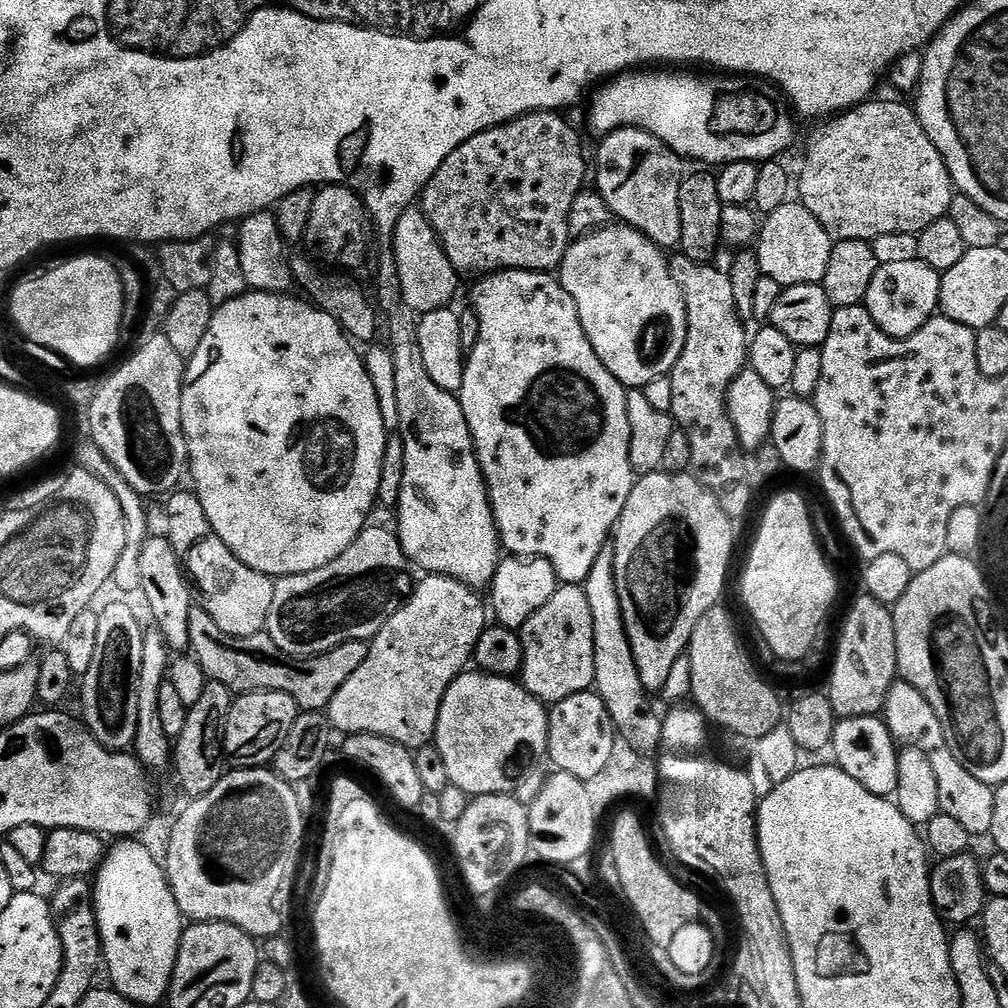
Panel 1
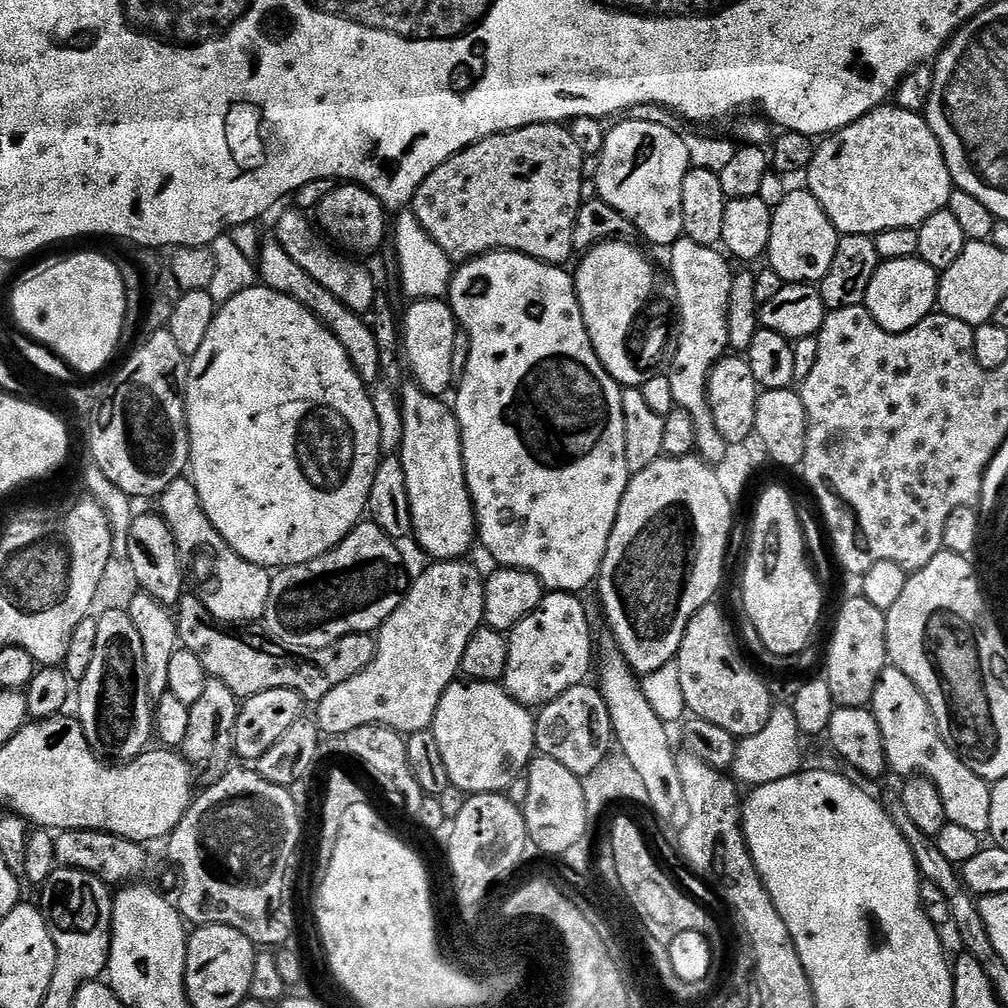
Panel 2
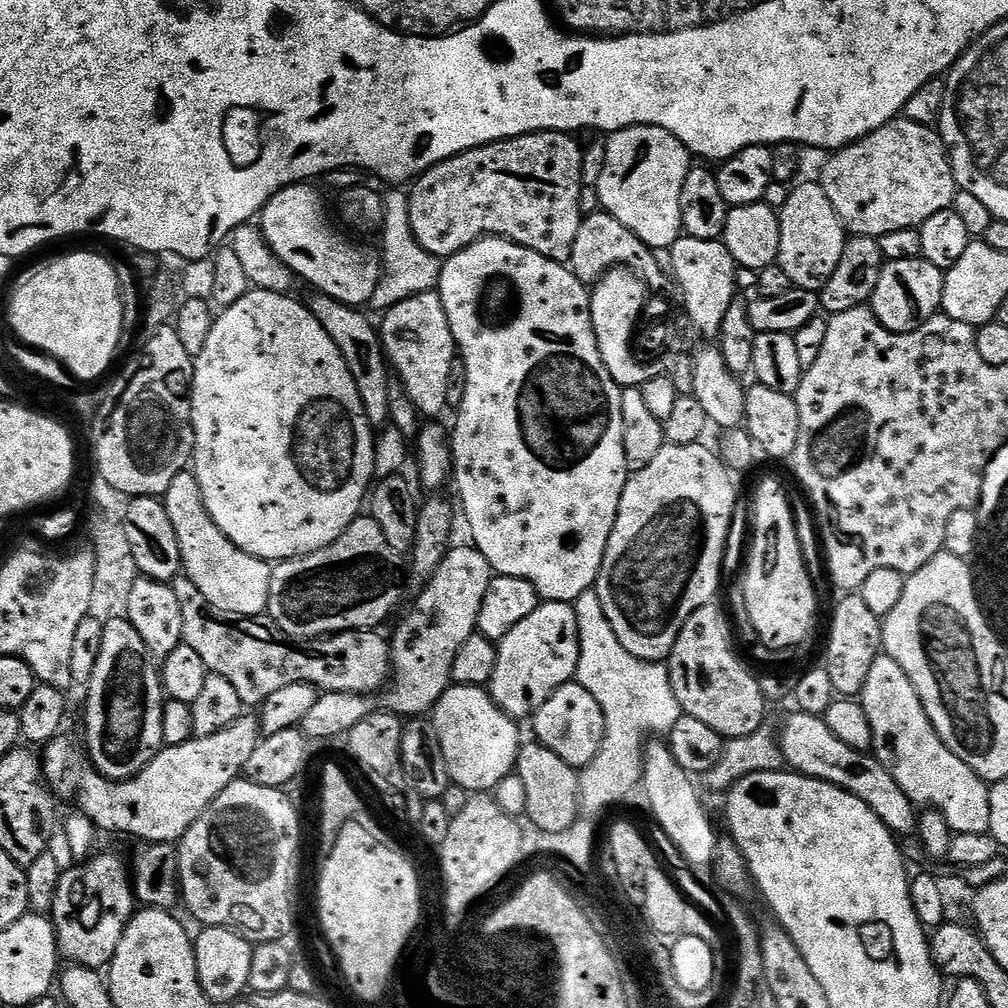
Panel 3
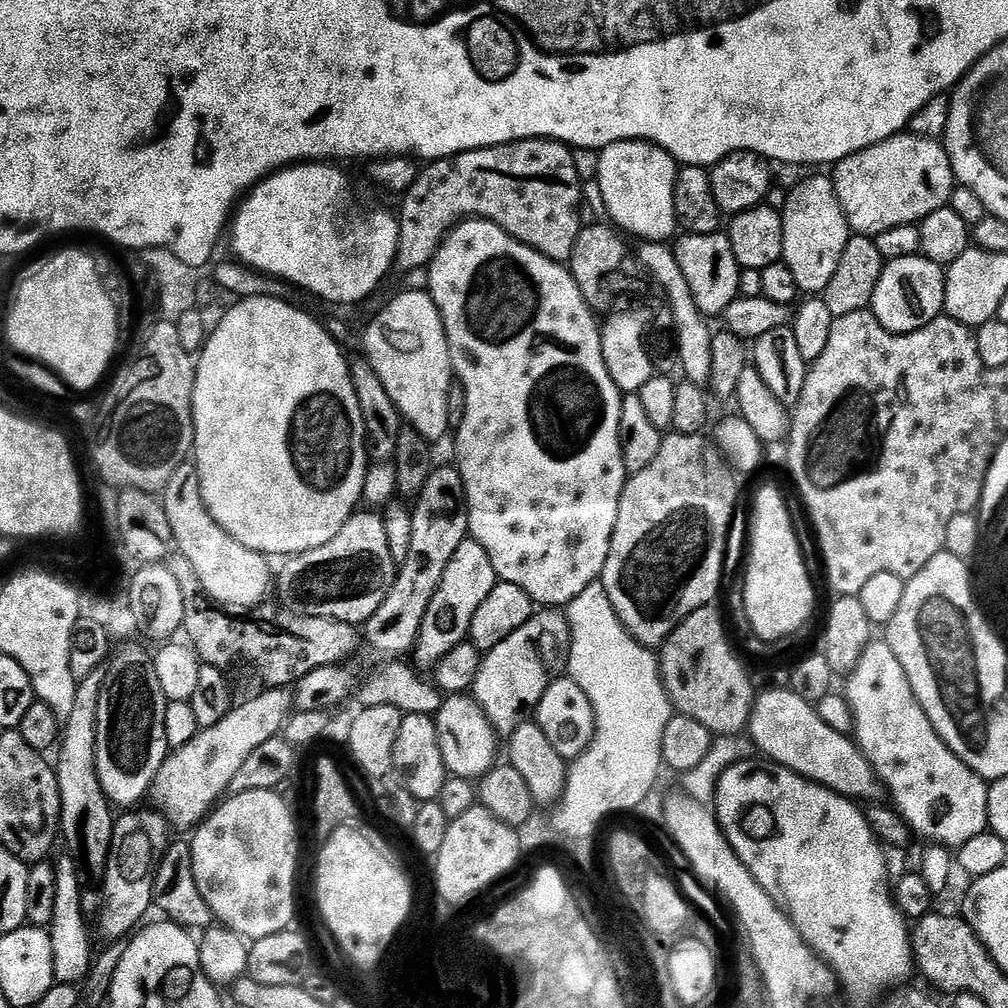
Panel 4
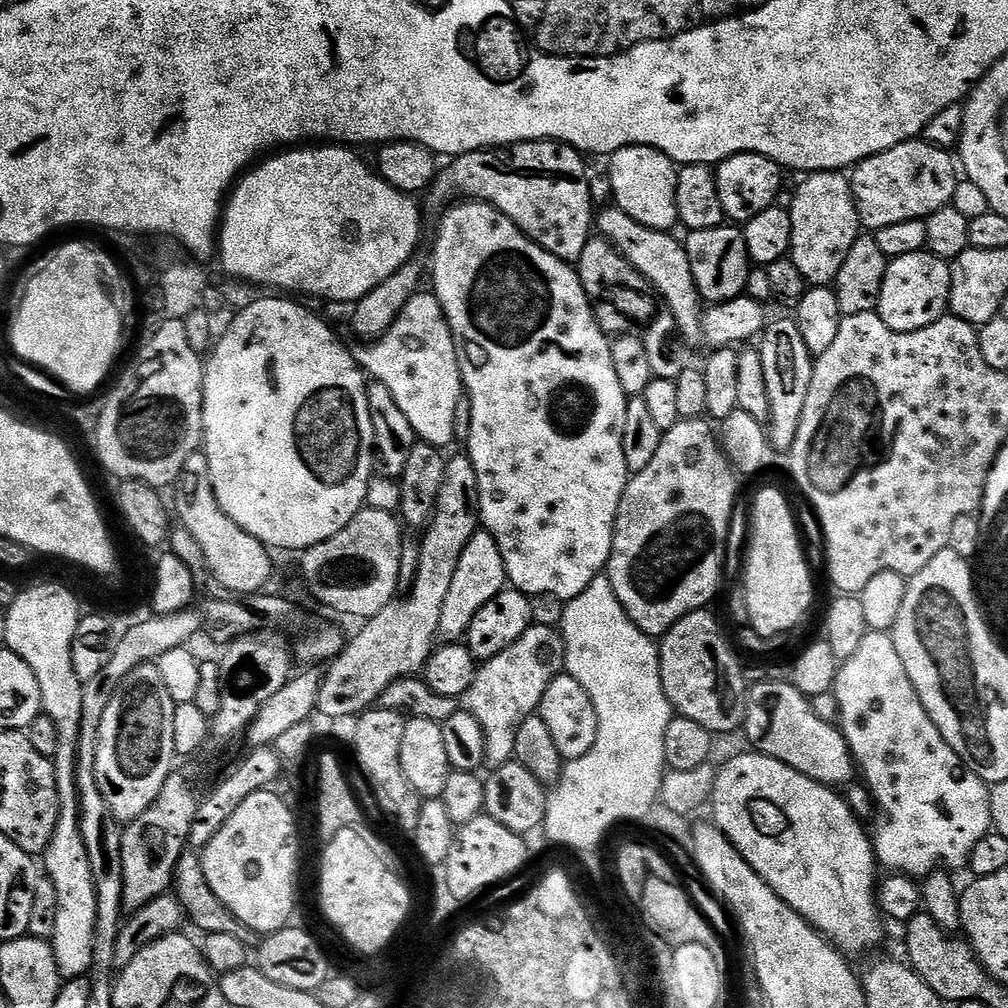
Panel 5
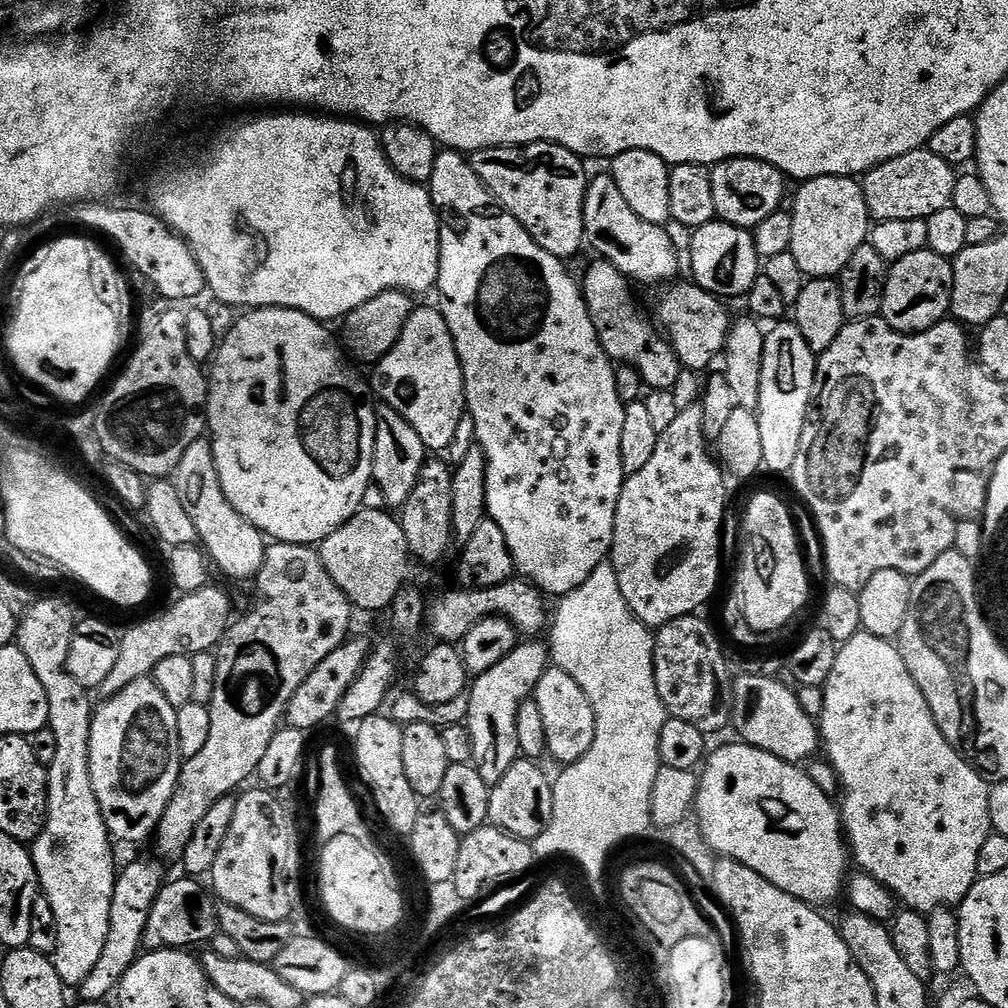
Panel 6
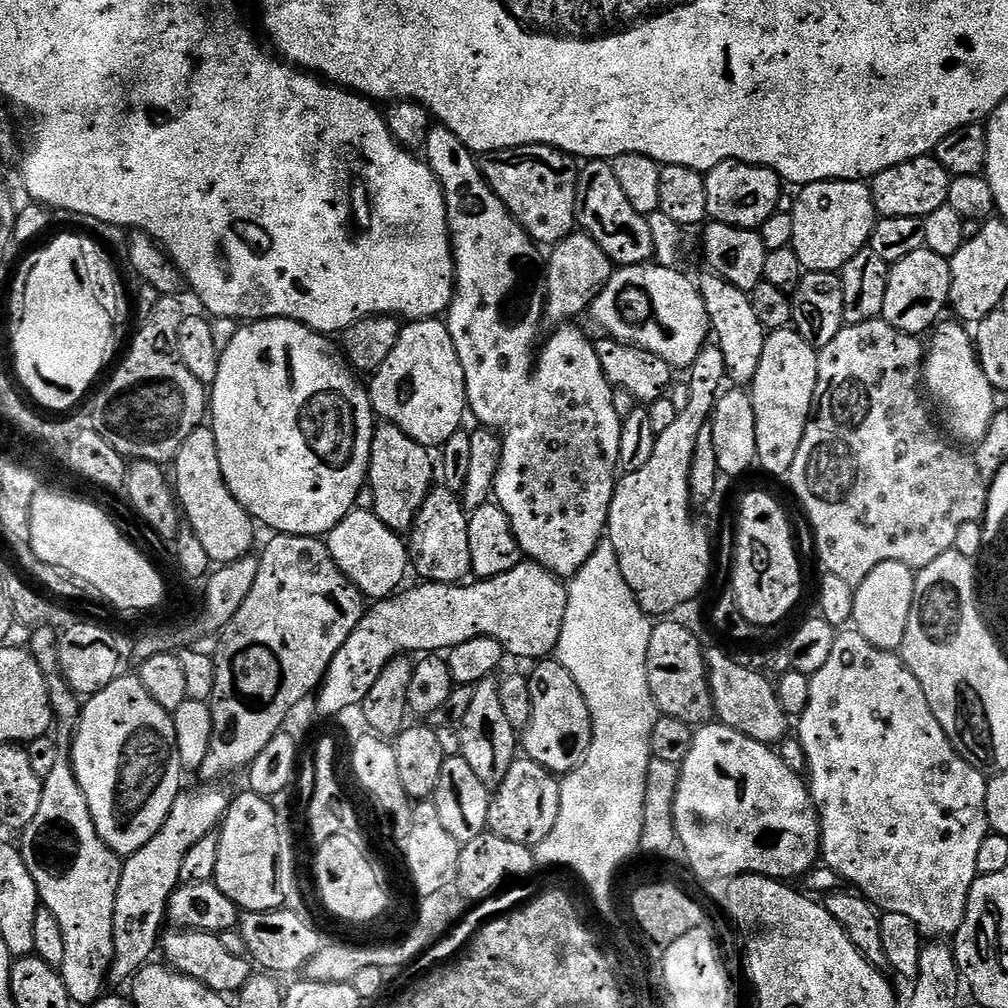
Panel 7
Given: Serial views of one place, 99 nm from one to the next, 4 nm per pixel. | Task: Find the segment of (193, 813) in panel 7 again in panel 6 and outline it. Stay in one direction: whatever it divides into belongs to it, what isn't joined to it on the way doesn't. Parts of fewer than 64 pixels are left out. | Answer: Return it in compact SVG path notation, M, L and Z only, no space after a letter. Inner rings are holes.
M136 862L128 865L117 875L114 898L111 900L110 931L102 950L102 957L86 979L78 986L82 1002L106 1000L106 996L117 989L121 978L131 964L139 957L146 924L153 904L162 887L162 870L150 862Z

